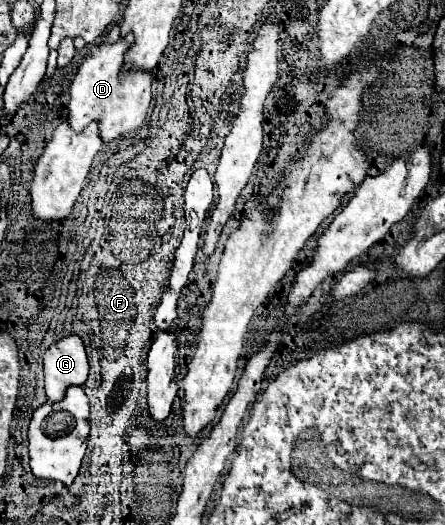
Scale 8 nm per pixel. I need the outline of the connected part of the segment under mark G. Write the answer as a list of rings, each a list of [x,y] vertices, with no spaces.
[[[69,335],[53,343],[43,357],[45,393],[49,401],[61,401],[67,387],[83,385],[89,373],[89,361],[81,337]]]

